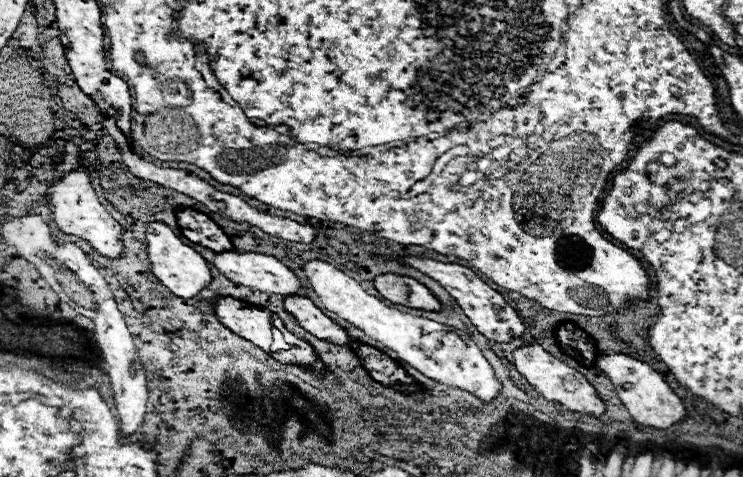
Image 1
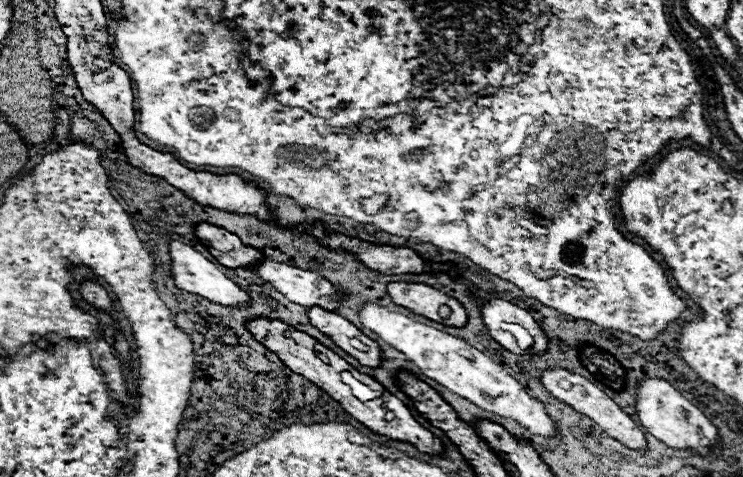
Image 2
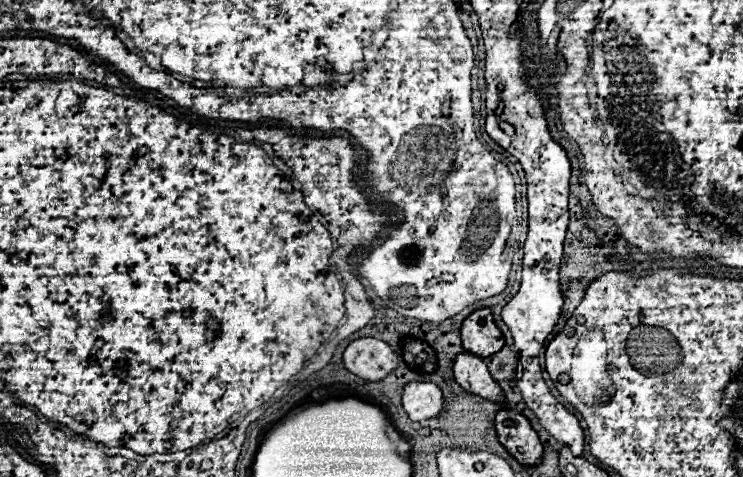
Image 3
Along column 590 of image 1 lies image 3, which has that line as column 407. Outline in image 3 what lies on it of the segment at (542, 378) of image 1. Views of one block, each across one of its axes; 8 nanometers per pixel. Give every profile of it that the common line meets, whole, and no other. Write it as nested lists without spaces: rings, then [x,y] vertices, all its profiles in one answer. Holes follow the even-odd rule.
[[[410,382],[404,388],[402,406],[412,422],[438,416],[444,408],[442,390],[432,382]]]

